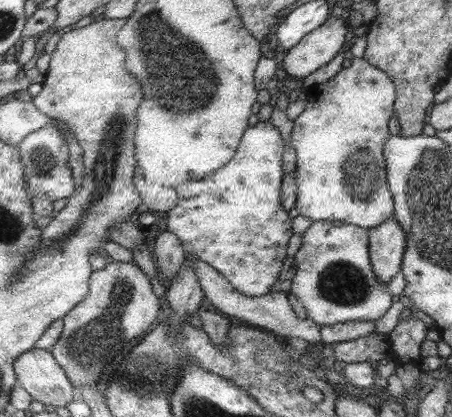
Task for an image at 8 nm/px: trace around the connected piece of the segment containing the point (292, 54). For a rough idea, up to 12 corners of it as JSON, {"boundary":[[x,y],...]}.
{"boundary":[[328,17],[288,49],[285,74],[304,79],[344,46],[342,18]]}

